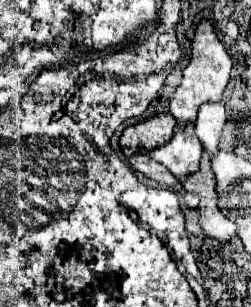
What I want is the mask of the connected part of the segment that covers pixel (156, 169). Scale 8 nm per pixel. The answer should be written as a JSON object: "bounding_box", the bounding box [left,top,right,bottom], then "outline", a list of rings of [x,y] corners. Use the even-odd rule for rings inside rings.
{"bounding_box":[129,154,185,196],"outline":[[[135,154],[133,158],[129,158],[129,164],[133,166],[133,170],[141,172],[145,178],[155,180],[155,182],[159,182],[161,186],[167,186],[169,190],[173,190],[173,192],[177,192],[177,194],[181,194],[181,196],[185,194],[181,182],[179,182],[175,176],[171,176],[161,164],[153,162],[153,160],[147,158],[145,154]]]}

